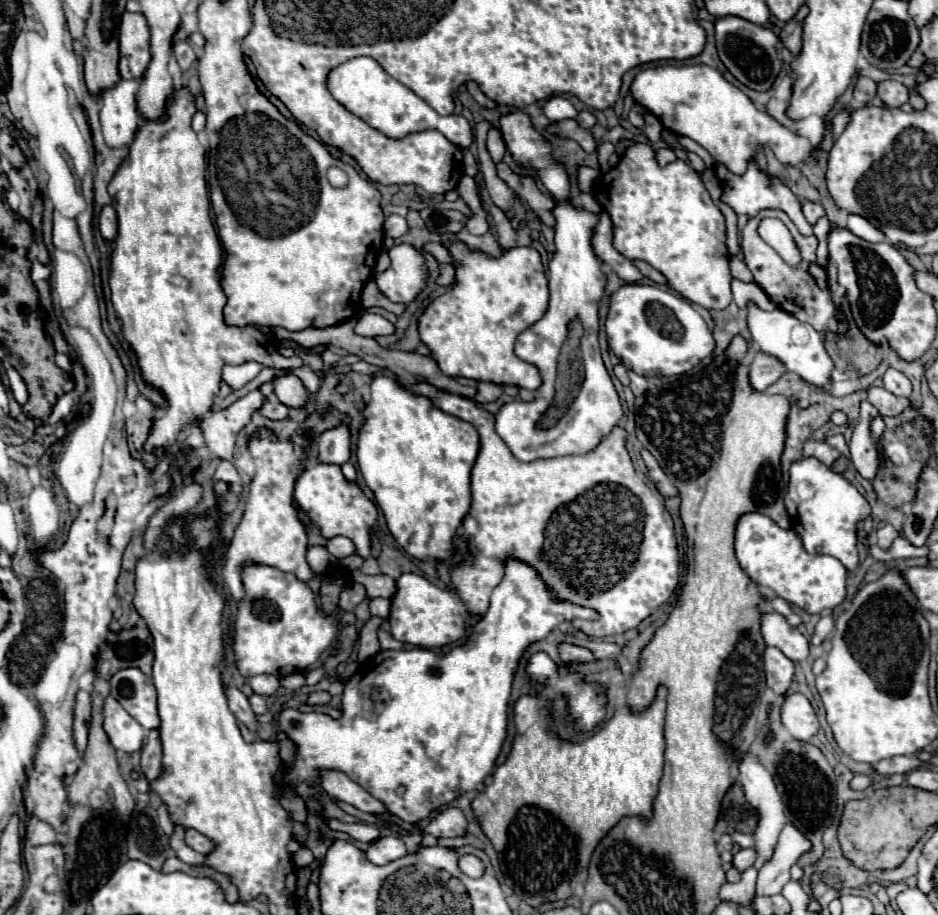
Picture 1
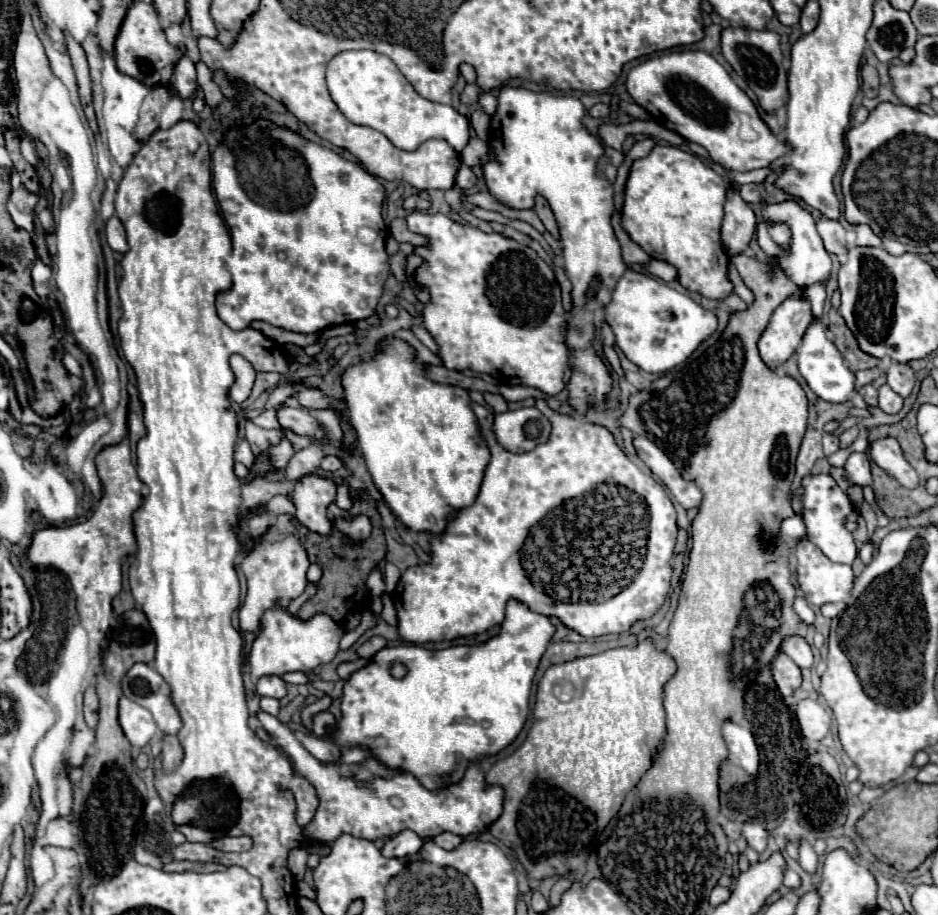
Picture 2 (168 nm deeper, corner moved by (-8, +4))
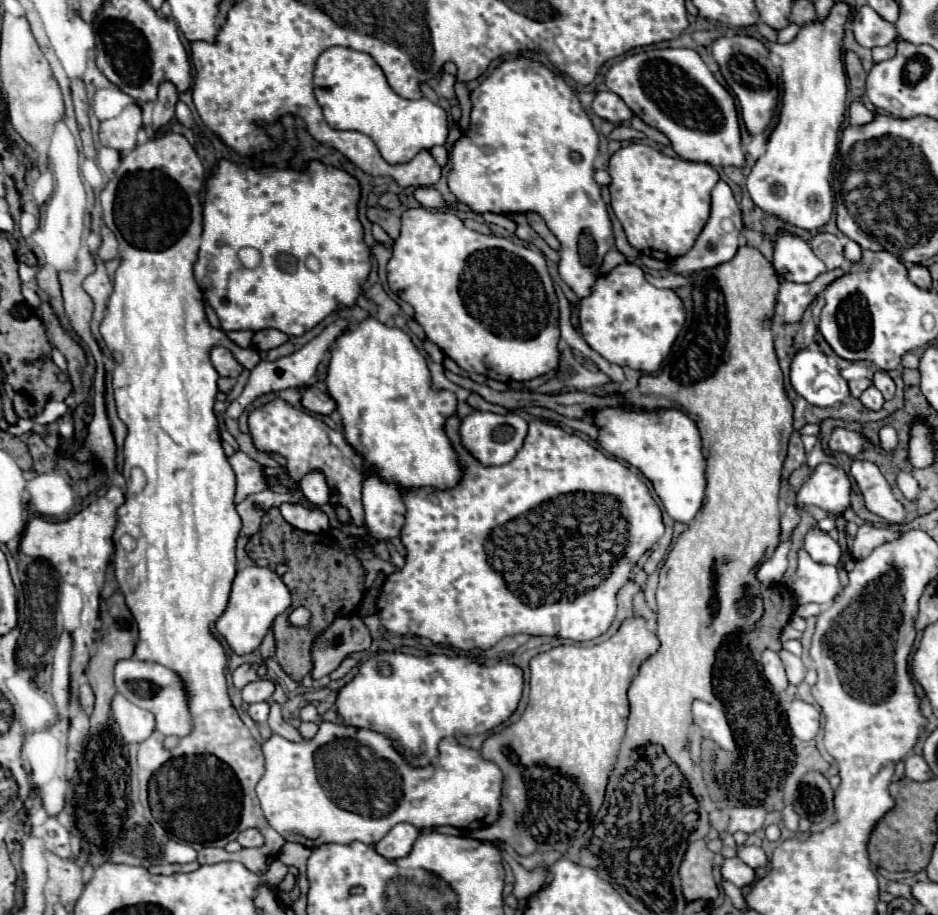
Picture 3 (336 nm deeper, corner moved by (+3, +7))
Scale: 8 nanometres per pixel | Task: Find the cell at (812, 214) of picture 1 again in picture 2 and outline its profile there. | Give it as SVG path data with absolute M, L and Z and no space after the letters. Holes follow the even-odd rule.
M820 217L816 227L818 227L818 233L824 241L826 251L842 257L846 253L846 231L844 231L844 227L838 221L830 221L828 217Z

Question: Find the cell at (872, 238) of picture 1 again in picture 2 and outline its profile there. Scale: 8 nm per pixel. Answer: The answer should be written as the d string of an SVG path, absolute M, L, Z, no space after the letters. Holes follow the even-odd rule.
M856 225L856 245L880 247L882 245L882 239L868 225Z

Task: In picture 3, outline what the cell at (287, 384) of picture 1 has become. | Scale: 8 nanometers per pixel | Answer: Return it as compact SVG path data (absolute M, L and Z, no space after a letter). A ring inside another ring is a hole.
M309 386L309 388L303 392L303 400L301 400L301 402L303 402L303 406L305 406L307 410L317 412L317 414L331 414L331 412L337 408L335 400L333 400L329 394L317 390L315 386Z

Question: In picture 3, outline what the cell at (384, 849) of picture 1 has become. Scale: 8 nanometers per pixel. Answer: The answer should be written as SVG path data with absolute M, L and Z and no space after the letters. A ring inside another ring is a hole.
M397 824L383 840L375 844L375 850L387 858L387 860L397 860L403 858L411 852L415 840L423 834L421 828L415 828L413 824Z

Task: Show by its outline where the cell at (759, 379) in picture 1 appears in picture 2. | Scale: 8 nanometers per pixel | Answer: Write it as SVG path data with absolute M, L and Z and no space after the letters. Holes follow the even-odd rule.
M788 297L774 311L768 329L758 341L760 357L770 369L780 369L796 353L812 317L810 303L802 297Z

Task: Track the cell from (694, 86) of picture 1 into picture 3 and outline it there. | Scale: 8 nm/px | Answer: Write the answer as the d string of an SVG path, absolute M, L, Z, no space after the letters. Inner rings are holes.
M665 48L665 50L649 50L627 56L625 60L613 64L605 76L605 84L611 92L615 92L635 116L639 116L645 124L663 132L673 150L689 162L707 162L711 166L743 166L745 154L741 150L741 134L737 122L737 110L733 96L713 78L705 62L695 50L687 48Z

